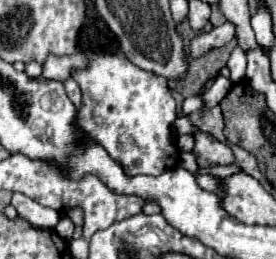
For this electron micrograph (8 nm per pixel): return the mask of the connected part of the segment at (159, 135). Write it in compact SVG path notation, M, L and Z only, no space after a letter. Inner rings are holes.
M88 54L88 64L72 70L80 84L84 104L78 110L78 126L106 148L122 164L126 174L158 176L178 164L178 150L172 136L176 102L162 76L150 74L118 54Z

